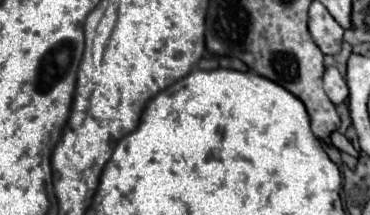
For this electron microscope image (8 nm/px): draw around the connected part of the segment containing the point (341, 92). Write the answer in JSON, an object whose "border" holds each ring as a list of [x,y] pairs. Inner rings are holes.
{"border":[[[328,67],[326,69],[326,73],[324,73],[324,91],[326,91],[326,95],[330,97],[330,101],[334,105],[346,103],[346,99],[348,99],[348,85],[346,85],[346,79],[338,73],[336,67]]]}

